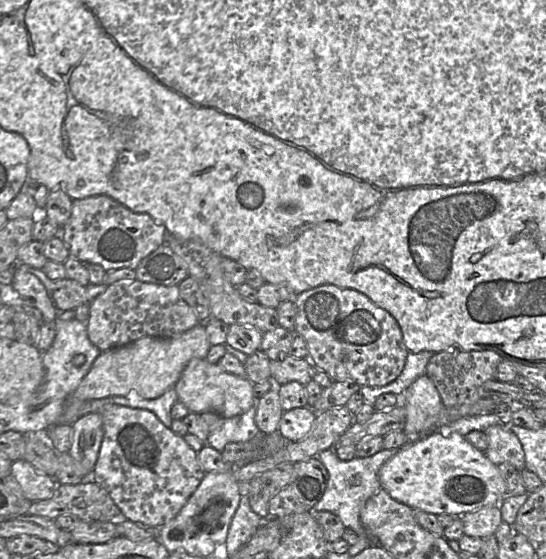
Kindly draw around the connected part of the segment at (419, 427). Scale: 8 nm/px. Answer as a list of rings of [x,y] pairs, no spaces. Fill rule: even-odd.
[[[426,374],[399,395],[399,405],[406,410],[403,431],[409,441],[419,441],[438,429],[437,416],[444,405],[436,386]]]

